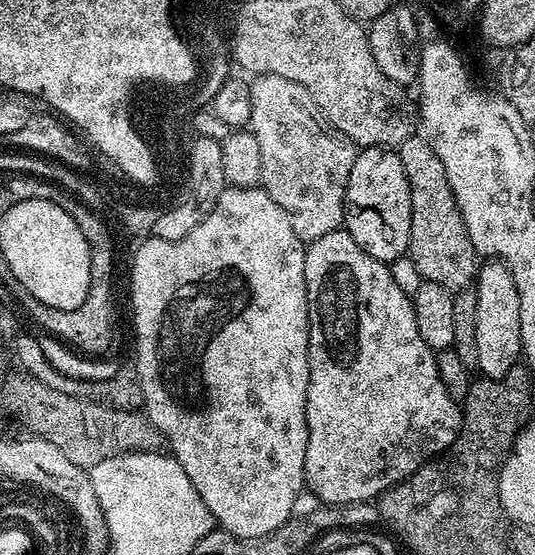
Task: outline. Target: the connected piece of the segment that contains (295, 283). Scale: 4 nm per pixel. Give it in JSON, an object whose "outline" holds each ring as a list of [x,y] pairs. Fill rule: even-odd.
{"outline":[[[265,189],[222,190],[218,202],[209,206],[208,212],[188,235],[179,241],[165,241],[162,237],[151,236],[134,253],[130,267],[128,299],[134,304],[134,333],[138,336],[139,383],[142,385],[144,412],[150,422],[162,433],[169,452],[184,467],[184,475],[196,487],[204,507],[214,516],[221,528],[234,536],[256,539],[276,531],[295,512],[294,504],[304,493],[306,472],[304,455],[308,451],[308,419],[306,418],[306,396],[310,374],[310,316],[304,283],[304,259],[306,245],[292,231],[292,219],[267,195]]]}

